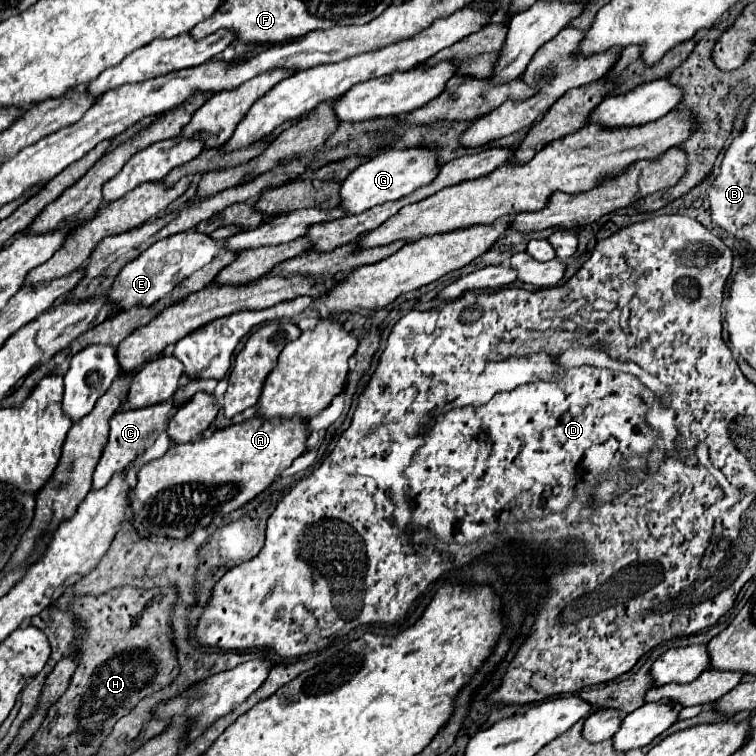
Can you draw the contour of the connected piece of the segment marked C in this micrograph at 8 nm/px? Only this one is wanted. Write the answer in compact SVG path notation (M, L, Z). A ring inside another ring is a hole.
M165 401L165 403L143 407L143 409L119 411L119 413L115 413L111 417L111 421L109 421L109 439L107 439L107 443L103 447L101 459L99 459L99 463L95 467L95 473L93 473L93 489L105 487L115 473L123 471L133 459L137 459L147 447L153 445L157 435L167 429L171 409L173 409L173 403Z

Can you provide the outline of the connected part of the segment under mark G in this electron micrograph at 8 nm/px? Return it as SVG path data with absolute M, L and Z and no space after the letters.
M409 147L409 149L389 149L375 155L373 159L359 165L341 187L341 207L349 209L349 215L359 215L375 205L397 201L411 191L429 185L439 173L439 155L427 147Z

